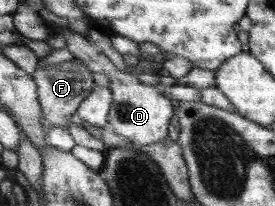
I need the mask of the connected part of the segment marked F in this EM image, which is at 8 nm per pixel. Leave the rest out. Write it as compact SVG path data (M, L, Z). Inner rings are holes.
M38 60L36 69L31 74L32 80L35 82L38 102L40 103L41 116L44 117L46 122L50 122L52 126L67 129L70 121L69 116L72 116L77 111L79 104L86 98L86 95L93 87L92 74L84 67L84 64L74 63L73 60L68 62L62 62L56 65L48 65L44 63L44 60Z

